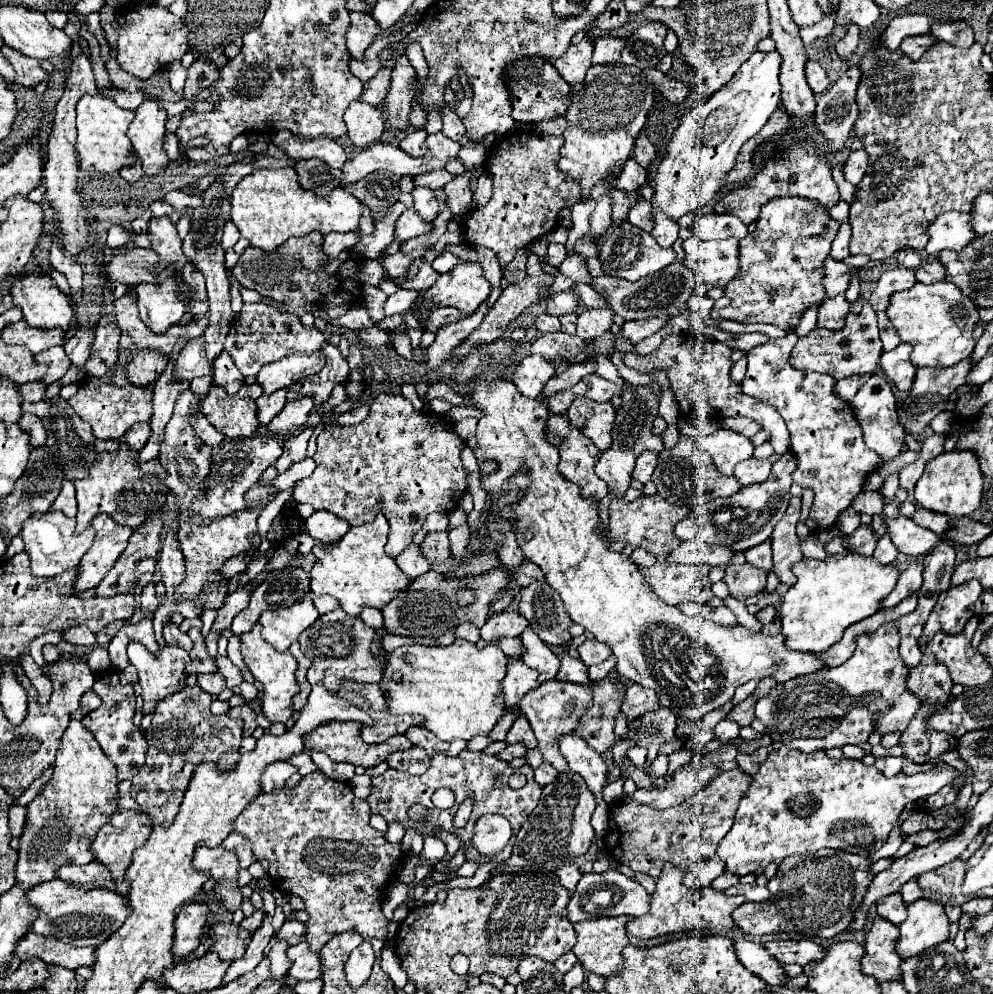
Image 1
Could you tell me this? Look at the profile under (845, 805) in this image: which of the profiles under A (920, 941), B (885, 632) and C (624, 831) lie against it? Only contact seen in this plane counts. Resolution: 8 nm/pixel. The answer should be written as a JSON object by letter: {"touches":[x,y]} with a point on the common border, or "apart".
{"A":"apart","B":{"touches":[802,750]},"C":{"touches":[731,825]}}

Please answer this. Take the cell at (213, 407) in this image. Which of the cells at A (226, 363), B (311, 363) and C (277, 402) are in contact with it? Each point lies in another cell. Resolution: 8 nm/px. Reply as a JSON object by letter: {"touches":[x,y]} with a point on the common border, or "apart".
{"A":{"touches":[227,391]},"B":{"touches":[260,385]},"C":{"touches":[256,409]}}

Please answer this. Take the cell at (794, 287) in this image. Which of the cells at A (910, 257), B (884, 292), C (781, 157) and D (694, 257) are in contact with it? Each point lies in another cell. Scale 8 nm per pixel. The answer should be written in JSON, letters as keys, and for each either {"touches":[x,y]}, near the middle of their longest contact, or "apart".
{"A":"apart","B":"apart","C":{"touches":[812,199]},"D":{"touches":[738,263]}}

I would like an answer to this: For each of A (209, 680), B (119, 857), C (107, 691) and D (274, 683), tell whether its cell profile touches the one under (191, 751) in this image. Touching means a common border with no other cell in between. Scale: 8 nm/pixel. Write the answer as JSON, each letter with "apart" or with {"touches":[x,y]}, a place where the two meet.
{"A":{"touches":[204,690]},"B":{"touches":[147,817]},"C":{"touches":[145,756]},"D":"apart"}

